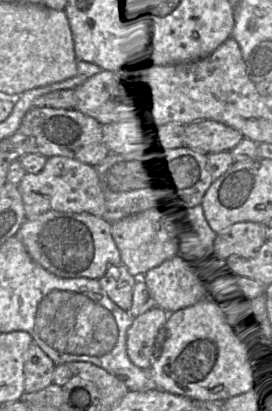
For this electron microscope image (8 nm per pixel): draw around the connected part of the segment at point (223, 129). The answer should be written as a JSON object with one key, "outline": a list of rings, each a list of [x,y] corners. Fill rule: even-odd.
{"outline":[[[214,120],[185,125],[184,145],[206,154],[231,151],[243,138],[238,129]]]}

